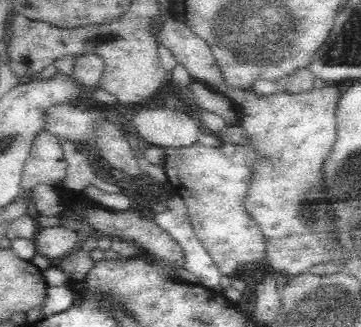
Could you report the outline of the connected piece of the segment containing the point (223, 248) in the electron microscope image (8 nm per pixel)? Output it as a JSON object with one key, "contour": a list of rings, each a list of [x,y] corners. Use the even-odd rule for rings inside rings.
{"contour":[[[193,144],[189,148],[163,148],[163,170],[169,178],[169,188],[185,200],[195,236],[201,246],[213,258],[221,276],[235,278],[235,272],[243,266],[267,264],[267,248],[263,232],[253,218],[245,212],[247,186],[251,182],[251,162],[257,152],[241,144],[223,144],[219,148],[207,148]]]}

